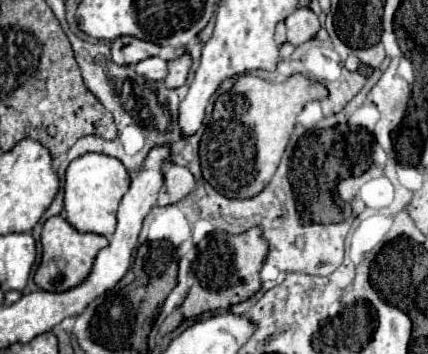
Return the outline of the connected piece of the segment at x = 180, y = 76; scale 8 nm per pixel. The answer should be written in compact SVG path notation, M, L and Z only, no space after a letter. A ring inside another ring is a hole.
M184 53L180 59L168 61L168 77L164 79L168 89L176 89L176 87L182 87L186 83L190 63L192 63L192 57L188 53Z

